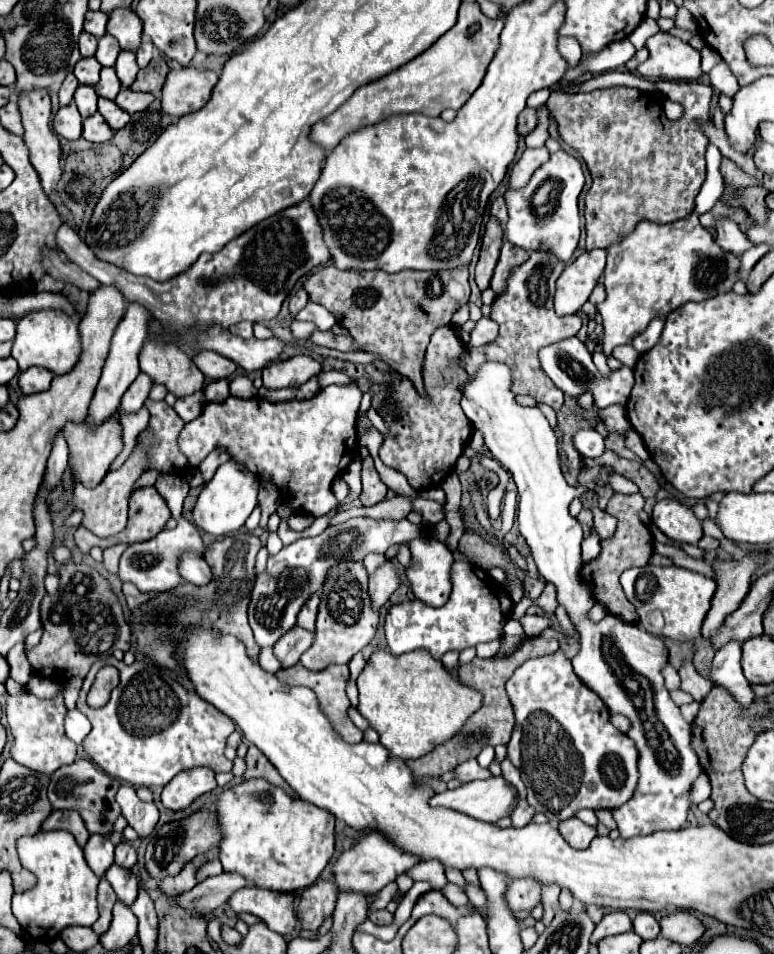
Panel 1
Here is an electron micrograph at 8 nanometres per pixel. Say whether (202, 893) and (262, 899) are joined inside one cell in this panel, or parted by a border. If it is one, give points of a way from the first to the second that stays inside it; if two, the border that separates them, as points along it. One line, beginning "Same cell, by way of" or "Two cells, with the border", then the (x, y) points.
Two cells, with the border (226, 906), (227, 900), (235, 892), (237, 892), (237, 890), (243, 888), (256, 887)

